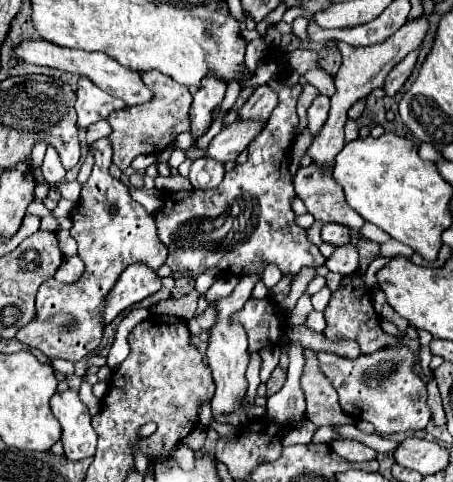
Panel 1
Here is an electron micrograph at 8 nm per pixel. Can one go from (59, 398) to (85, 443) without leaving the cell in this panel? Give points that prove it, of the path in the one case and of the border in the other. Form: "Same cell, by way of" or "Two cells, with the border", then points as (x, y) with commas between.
Same cell, by way of (70, 421)

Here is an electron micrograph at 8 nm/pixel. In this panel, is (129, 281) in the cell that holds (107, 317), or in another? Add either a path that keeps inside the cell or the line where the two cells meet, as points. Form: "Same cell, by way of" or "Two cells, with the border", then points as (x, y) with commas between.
Same cell, by way of (123, 303)

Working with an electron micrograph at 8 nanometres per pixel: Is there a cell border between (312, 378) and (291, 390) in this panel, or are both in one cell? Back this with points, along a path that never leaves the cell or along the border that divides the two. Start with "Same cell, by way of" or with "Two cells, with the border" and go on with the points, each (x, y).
Two cells, with the border (305, 348), (303, 350), (305, 365), (302, 377), (300, 377), (300, 385), (306, 402), (305, 418)

